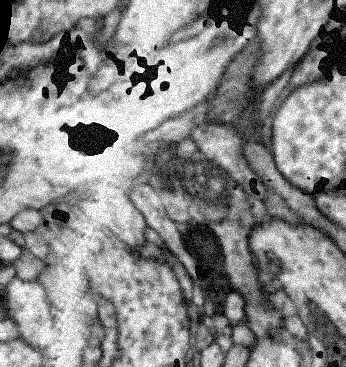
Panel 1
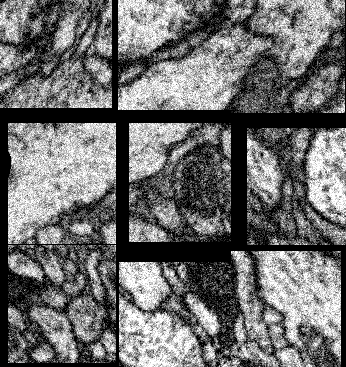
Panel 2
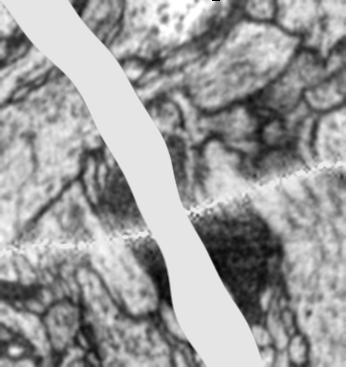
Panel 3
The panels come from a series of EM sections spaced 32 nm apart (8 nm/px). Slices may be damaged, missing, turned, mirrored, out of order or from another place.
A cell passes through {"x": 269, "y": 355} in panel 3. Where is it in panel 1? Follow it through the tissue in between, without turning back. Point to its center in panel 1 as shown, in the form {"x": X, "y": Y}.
{"x": 238, "y": 357}

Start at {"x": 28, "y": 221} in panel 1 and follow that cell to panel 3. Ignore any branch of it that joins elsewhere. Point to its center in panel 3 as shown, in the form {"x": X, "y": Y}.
{"x": 71, "y": 210}

